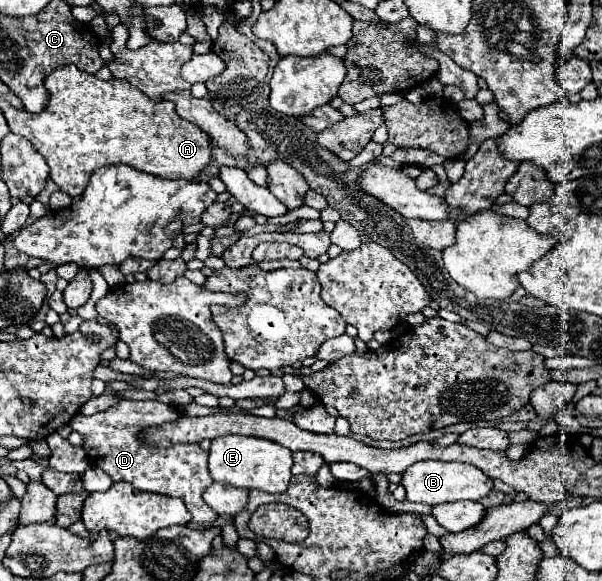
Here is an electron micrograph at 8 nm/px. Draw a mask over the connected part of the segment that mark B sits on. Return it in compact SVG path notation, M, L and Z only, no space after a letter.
M418 462L412 464L402 474L402 484L406 488L406 498L410 502L422 502L428 506L438 506L456 500L480 500L492 490L492 480L476 466L464 462Z

